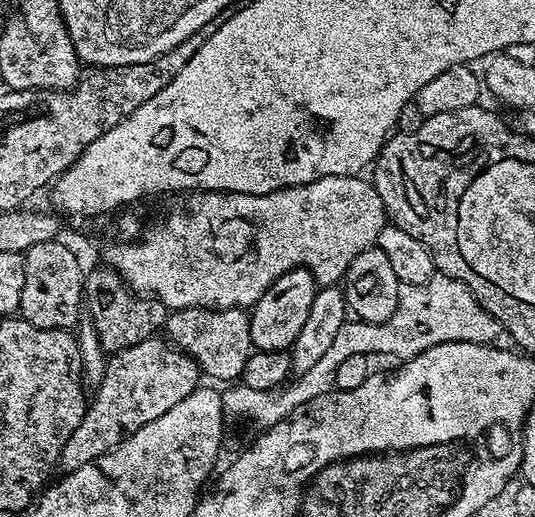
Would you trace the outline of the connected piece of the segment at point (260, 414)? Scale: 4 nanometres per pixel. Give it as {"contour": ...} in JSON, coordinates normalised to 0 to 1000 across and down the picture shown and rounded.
{"contour":[[[821,530],[809,534],[802,549],[789,553],[748,551],[744,569],[744,592],[736,607],[725,621],[714,625],[684,625],[671,619],[645,621],[622,667],[594,696],[587,714],[574,718],[566,727],[553,727],[538,745],[525,754],[505,758],[486,758],[479,766],[422,766],[411,758],[415,770],[417,801],[424,814],[434,816],[441,809],[460,809],[471,812],[480,826],[480,834],[493,834],[508,828],[536,807],[548,793],[561,789],[572,778],[585,776],[587,770],[600,768],[626,752],[630,735],[630,716],[650,692],[662,689],[699,689],[714,685],[718,689],[742,689],[742,698],[753,700],[804,677],[807,669],[819,669],[826,662],[886,662],[888,665],[920,665],[927,648],[936,648],[938,636],[920,609],[897,590],[890,571],[879,563],[864,545],[856,545],[839,534]]]}

